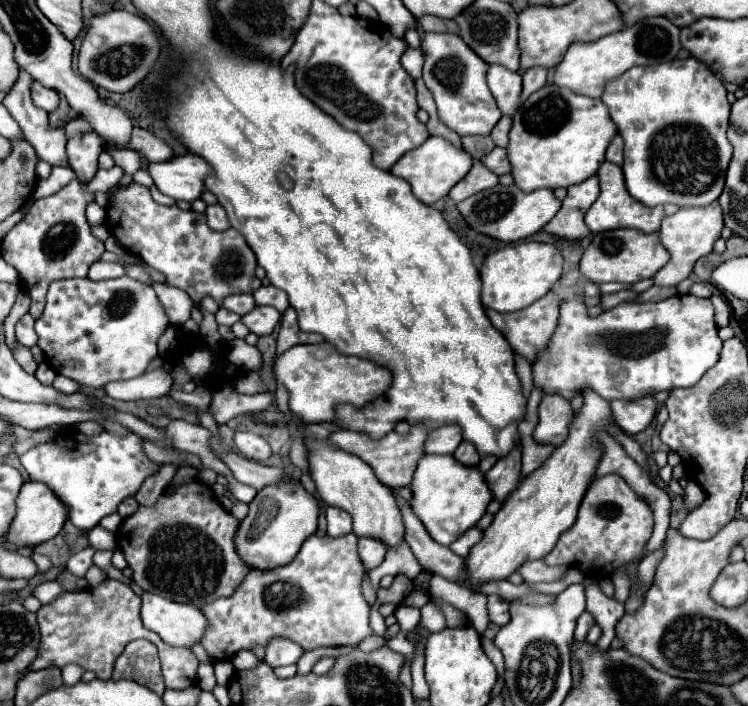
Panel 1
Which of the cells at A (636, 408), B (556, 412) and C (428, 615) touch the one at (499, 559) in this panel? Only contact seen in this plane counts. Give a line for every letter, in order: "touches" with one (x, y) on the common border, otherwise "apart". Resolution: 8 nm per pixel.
A: touches (610, 411)
B: touches (568, 430)
C: apart

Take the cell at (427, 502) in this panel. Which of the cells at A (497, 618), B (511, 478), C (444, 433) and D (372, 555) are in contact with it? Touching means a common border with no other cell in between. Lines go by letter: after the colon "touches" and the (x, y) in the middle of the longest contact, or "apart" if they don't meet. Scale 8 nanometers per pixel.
A: apart
B: touches (488, 487)
C: touches (438, 454)
D: apart

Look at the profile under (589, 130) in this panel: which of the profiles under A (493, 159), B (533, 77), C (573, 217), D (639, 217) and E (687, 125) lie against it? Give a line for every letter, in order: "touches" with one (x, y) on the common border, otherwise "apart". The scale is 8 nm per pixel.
A: touches (508, 160)
B: touches (535, 91)
C: touches (581, 181)
D: touches (599, 167)
E: touches (609, 115)

